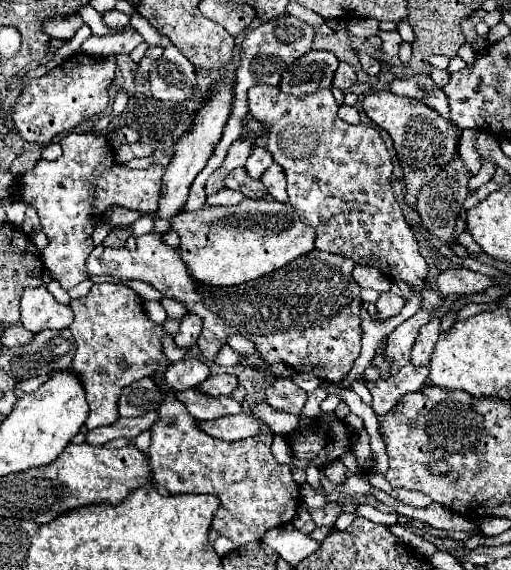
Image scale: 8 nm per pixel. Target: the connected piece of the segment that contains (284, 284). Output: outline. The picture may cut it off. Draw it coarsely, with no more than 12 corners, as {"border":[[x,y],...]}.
{"border":[[155,233],[89,253],[269,365],[339,383],[361,353],[355,261],[313,249],[237,287],[203,287]]}

